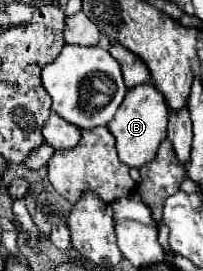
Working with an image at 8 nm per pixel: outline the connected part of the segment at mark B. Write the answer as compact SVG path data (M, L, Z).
M152 84L128 90L124 102L120 104L120 110L108 124L108 130L116 138L120 162L130 168L142 168L146 162L152 162L156 158L160 142L166 138L166 122L168 122L168 106L162 92L158 92Z

